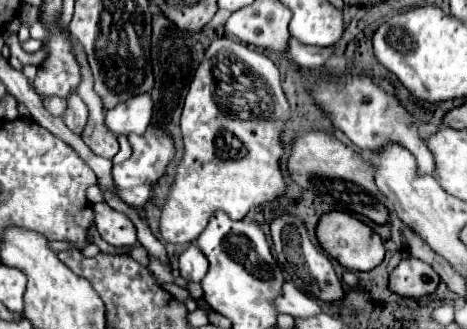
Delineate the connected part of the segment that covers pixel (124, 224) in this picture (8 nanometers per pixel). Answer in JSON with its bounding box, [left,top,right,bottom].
[94,202,136,246]

